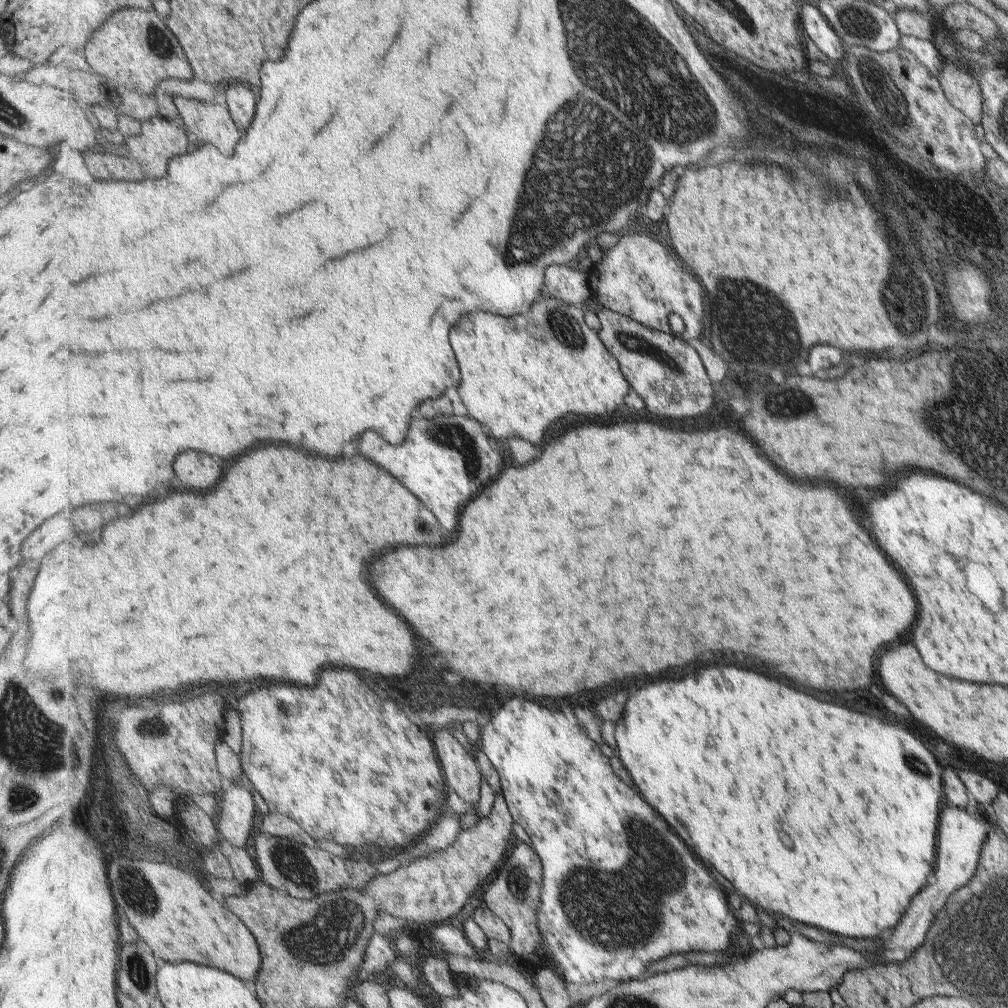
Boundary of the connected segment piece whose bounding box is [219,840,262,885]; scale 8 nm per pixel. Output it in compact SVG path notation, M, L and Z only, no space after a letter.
M224 840L220 844L219 850L227 858L236 880L241 884L248 885L254 881L262 880L257 862L251 858L251 854L246 849Z

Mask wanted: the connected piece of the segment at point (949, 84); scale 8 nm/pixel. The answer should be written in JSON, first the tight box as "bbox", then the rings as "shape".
{"bbox":[936,61,982,124],"shape":[[[943,61],[939,70],[936,70],[936,79],[942,87],[950,103],[954,105],[959,112],[964,113],[975,124],[979,124],[982,119],[982,90],[978,87],[978,80],[969,71],[964,71],[958,65],[951,61]]]}

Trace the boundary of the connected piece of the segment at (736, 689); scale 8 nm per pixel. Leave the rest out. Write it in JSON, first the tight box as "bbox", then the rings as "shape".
{"bbox":[617,666,943,938],"shape":[[[709,666],[701,674],[687,674],[681,678],[681,682],[671,682],[669,686],[667,680],[653,682],[631,696],[625,714],[627,716],[623,722],[627,726],[619,726],[617,730],[619,754],[641,788],[645,800],[663,818],[667,818],[675,832],[679,832],[679,836],[683,836],[683,840],[691,844],[695,852],[699,852],[703,862],[713,864],[729,882],[731,876],[735,876],[735,870],[737,876],[749,876],[749,884],[745,882],[739,886],[753,886],[753,892],[741,896],[745,896],[749,902],[757,902],[759,908],[770,915],[781,914],[795,924],[809,925],[844,937],[877,938],[883,930],[893,928],[902,919],[910,900],[925,884],[929,872],[933,872],[939,800],[943,794],[941,770],[927,748],[909,732],[905,734],[903,728],[845,706],[819,700],[811,694],[781,684],[779,680],[737,666],[719,666],[717,670],[715,666]]]}

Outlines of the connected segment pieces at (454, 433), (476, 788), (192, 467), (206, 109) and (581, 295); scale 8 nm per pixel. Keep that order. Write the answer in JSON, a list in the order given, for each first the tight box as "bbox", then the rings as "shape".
[{"bbox":[361,414,503,532],"shape":[[[455,414],[437,416],[435,420],[425,416],[415,418],[407,440],[399,446],[391,446],[377,432],[367,432],[367,436],[361,436],[361,454],[369,460],[375,458],[383,470],[399,476],[399,480],[403,480],[403,484],[407,484],[407,488],[411,488],[411,492],[415,492],[415,496],[439,516],[439,522],[449,532],[459,528],[463,506],[479,494],[485,484],[495,480],[503,468],[503,458],[493,450],[483,426],[469,416]]]},{"bbox":[434,731,482,806],"shape":[[[435,731],[434,744],[449,789],[453,789],[470,806],[477,806],[482,792],[482,776],[474,752],[467,752],[451,731]]]},{"bbox":[175,450,223,490],"shape":[[[193,450],[183,452],[183,456],[179,456],[175,472],[189,490],[211,490],[223,476],[221,460]]]},{"bbox":[174,96,241,156],"shape":[[[176,96],[174,101],[182,116],[181,120],[191,134],[195,134],[201,142],[219,146],[227,156],[235,154],[241,132],[235,126],[235,118],[224,101],[204,102],[184,96]]]},{"bbox":[547,266,593,306],"shape":[[[551,266],[547,270],[547,297],[554,297],[566,303],[583,306],[593,298],[590,274],[579,266]]]}]

